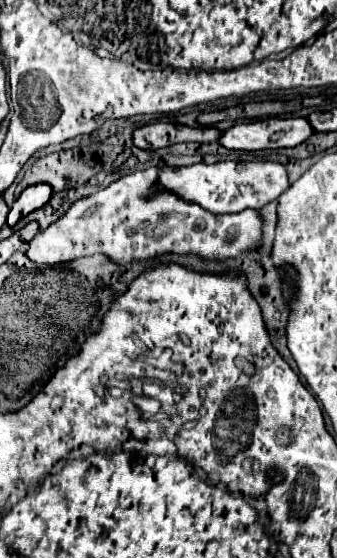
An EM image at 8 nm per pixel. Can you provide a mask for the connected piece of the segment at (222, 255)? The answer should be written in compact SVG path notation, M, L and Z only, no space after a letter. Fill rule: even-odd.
M150 167L124 175L106 189L74 201L60 221L54 221L28 243L28 257L36 263L56 265L80 257L104 255L116 265L132 265L166 255L170 251L182 255L194 253L206 261L224 263L238 255L260 249L264 227L260 211L246 209L242 213L214 215L206 213L206 209L200 205L182 201L170 193L154 193L154 181L158 181L160 171L162 167ZM90 205L96 205L98 211L86 217L84 213ZM162 217L168 217L168 221L158 221Z

